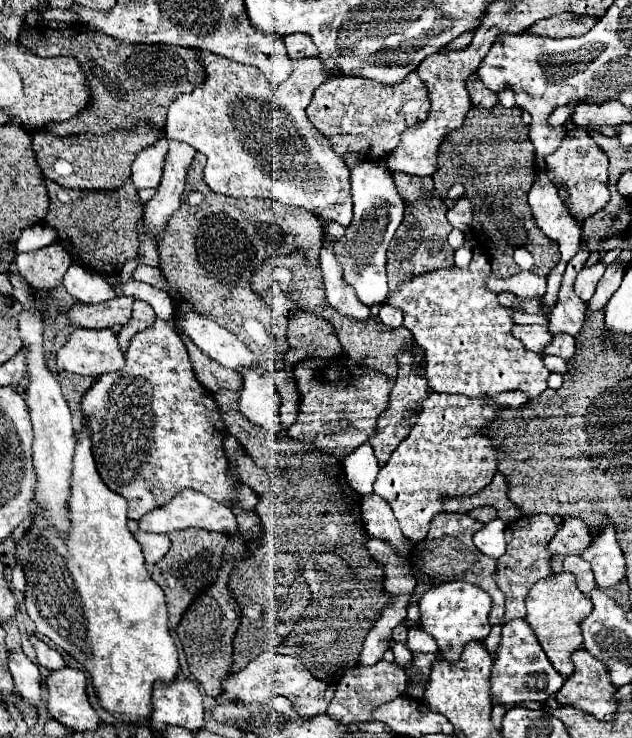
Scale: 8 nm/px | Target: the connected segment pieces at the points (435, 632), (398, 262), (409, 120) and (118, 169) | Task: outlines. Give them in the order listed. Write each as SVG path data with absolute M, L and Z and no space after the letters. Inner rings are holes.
M448 581L440 583L434 587L434 583L416 583L414 593L410 595L410 605L420 601L420 595L424 591L424 597L420 601L420 611L422 611L422 629L430 633L438 641L438 653L444 653L446 659L458 659L462 647L470 641L484 641L490 633L490 623L488 623L488 613L492 609L490 595L482 591L476 585L464 583L464 581Z
M394 173L396 179L396 189L400 195L404 195L404 219L400 227L396 229L396 235L392 237L392 243L388 245L388 255L386 255L386 271L388 271L388 287L390 291L396 289L396 285L414 279L416 275L424 275L434 269L444 269L454 265L452 257L454 251L450 249L446 237L452 231L452 225L446 219L446 205L442 199L434 193L430 197L422 195L420 189L420 177L414 175L404 175L404 173Z
M412 71L402 83L380 85L360 77L328 77L316 91L308 105L308 119L330 141L332 149L342 155L356 151L364 161L376 161L396 147L400 135L408 127L424 123L428 117L428 89L416 71Z
M140 123L132 127L130 133L126 131L112 131L108 135L72 135L66 139L36 133L34 135L34 151L36 151L36 161L42 169L42 173L50 179L56 181L58 185L66 189L110 189L116 191L120 189L128 179L130 179L130 165L134 161L134 155L140 153L144 147L156 143L162 137L162 131L154 133L146 123ZM64 165L70 165L70 169L60 169Z

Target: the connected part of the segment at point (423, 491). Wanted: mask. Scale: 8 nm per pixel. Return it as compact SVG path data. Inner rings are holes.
M510 391L494 399L428 393L408 439L404 439L388 463L380 467L374 481L374 493L392 507L406 539L414 545L420 545L426 539L430 519L442 511L442 497L472 495L492 481L496 475L496 449L490 439L480 433L480 427L496 419L500 409L514 409L524 403L528 403L528 397L520 391Z

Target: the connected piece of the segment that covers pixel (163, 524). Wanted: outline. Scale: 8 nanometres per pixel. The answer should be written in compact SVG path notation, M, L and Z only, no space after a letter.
M182 489L170 499L168 505L158 507L156 511L144 515L144 519L140 519L138 525L139 529L146 531L146 533L166 533L166 531L180 531L180 529L198 527L208 529L208 531L222 531L222 533L232 535L236 531L236 517L226 505L216 503L216 501L208 499L206 495L194 491L194 489Z

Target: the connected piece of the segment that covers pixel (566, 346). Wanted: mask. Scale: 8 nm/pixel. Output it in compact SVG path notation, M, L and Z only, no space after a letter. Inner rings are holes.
M566 333L552 335L552 343L548 343L544 353L546 355L558 355L562 359L570 359L574 355L574 337L566 335Z

